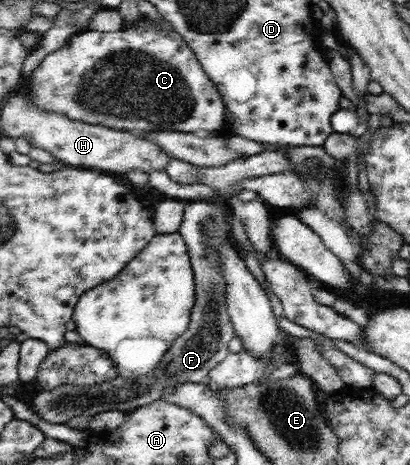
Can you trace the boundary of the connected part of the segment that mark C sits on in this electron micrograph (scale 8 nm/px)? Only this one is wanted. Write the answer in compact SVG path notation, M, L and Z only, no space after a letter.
M143 17L136 25L130 25L118 32L98 32L86 31L76 32L70 36L68 42L58 50L54 50L40 62L40 65L32 72L28 78L27 85L30 88L28 96L28 107L32 111L44 111L44 114L56 114L64 116L74 122L84 122L104 126L105 128L116 129L120 131L130 131L136 136L147 134L154 136L162 132L180 132L194 133L198 130L209 131L210 134L219 134L225 124L228 123L226 116L226 103L224 102L221 92L215 87L214 81L205 73L205 70L197 60L193 49L186 43L185 38L176 32L170 21L158 20L158 22L147 21Z

